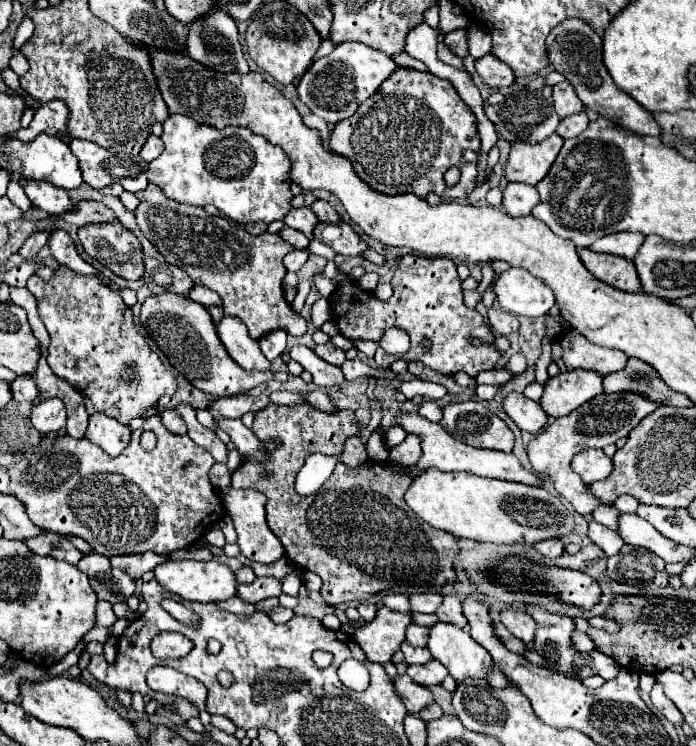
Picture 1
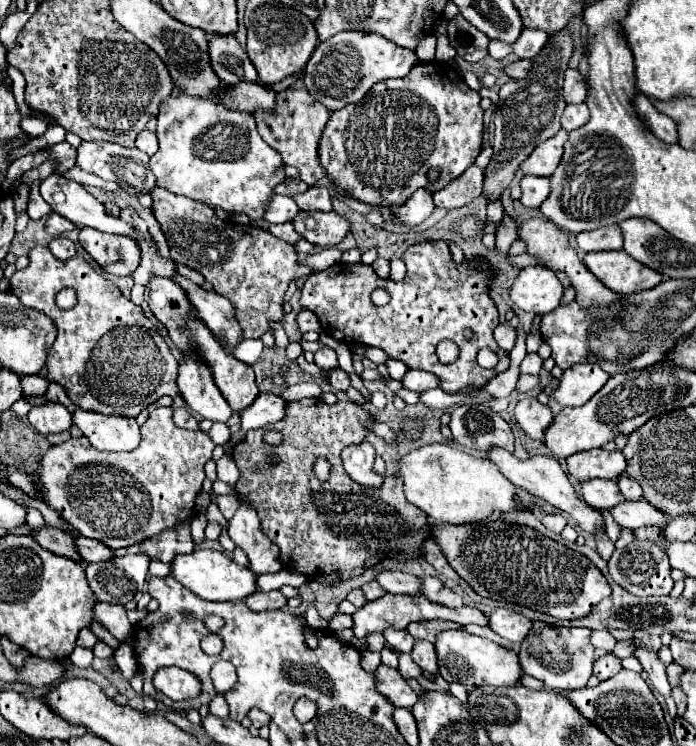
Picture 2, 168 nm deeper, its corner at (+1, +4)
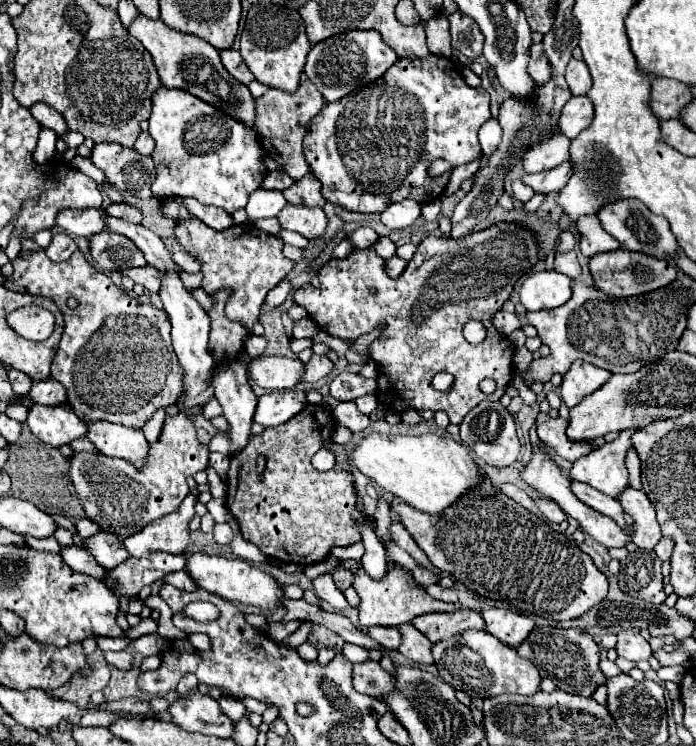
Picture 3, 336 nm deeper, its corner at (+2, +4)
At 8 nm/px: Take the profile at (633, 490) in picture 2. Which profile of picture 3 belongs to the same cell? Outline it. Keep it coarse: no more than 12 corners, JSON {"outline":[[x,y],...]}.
{"outline":[[634,449],[626,455],[630,487],[642,489],[640,461]]}

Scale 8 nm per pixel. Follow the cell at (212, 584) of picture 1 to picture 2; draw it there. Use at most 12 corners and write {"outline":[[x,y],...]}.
{"outline":[[221,551],[177,555],[171,575],[207,601],[257,591],[257,575]]}

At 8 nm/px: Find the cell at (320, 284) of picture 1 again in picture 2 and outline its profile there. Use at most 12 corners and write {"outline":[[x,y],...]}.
{"outline":[[155,187],[171,259],[235,307],[243,339],[283,319],[295,245]]}

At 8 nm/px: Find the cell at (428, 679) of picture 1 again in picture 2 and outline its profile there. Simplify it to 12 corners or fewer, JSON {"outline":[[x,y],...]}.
{"outline":[[415,641],[411,659],[437,673],[435,647],[429,641]]}

